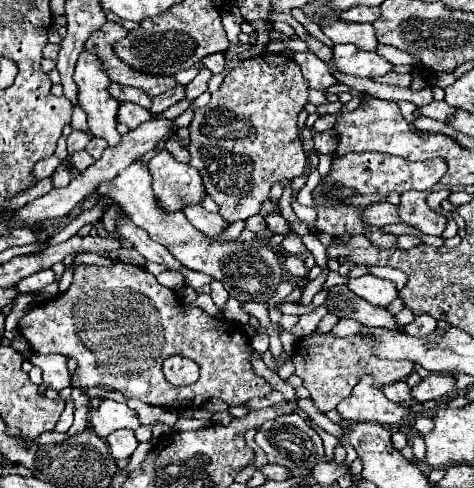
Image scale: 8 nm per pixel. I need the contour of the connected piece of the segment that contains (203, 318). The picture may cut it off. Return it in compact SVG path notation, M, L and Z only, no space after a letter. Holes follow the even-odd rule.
M111 262L109 266L81 264L73 272L71 288L49 300L47 304L33 306L21 320L19 332L29 342L31 352L37 354L65 354L77 360L77 370L71 376L73 388L105 388L121 392L127 398L139 398L145 404L157 404L165 408L199 408L209 398L221 398L229 406L241 406L249 398L261 398L271 392L271 384L257 376L249 362L249 342L239 324L229 320L217 320L205 310L181 310L179 298L171 288L157 282L145 268L125 262ZM183 354L199 364L200 377L196 384L185 387L171 386L161 372L165 358Z

